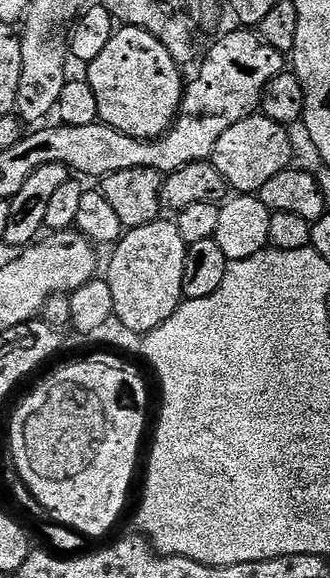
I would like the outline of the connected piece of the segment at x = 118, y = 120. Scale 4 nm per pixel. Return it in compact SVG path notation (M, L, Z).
M146 26L119 27L108 42L108 46L104 46L103 52L88 65L88 72L90 72L88 82L92 86L92 94L96 94L99 121L120 130L120 134L128 134L137 140L157 140L158 137L166 135L166 131L172 127L178 116L184 91L182 72L174 61L175 53L163 41L162 45L149 32L150 30Z

